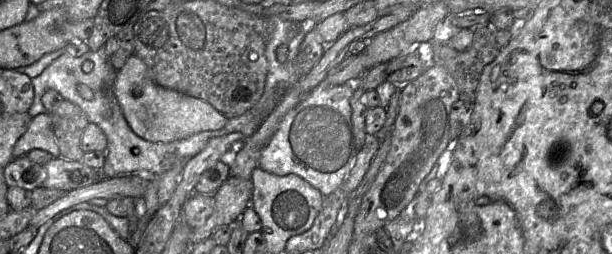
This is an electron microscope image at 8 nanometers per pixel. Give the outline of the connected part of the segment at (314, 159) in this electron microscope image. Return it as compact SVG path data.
M322 81L317 87L315 87L298 105L291 109L282 119L278 126L277 131L275 132L275 134L272 136L272 138L262 151L258 167L264 170L265 172L272 173L278 176L285 176L288 174L297 175L304 179L306 182L308 182L310 185L312 185L314 188L319 190L324 197L337 190L341 190L345 178L347 177L350 170L355 164L356 156L359 151L355 143L351 120L352 108L350 104L350 99L353 94L352 83L354 82L356 81L347 81L345 84L342 85L330 86L327 84L326 81Z

